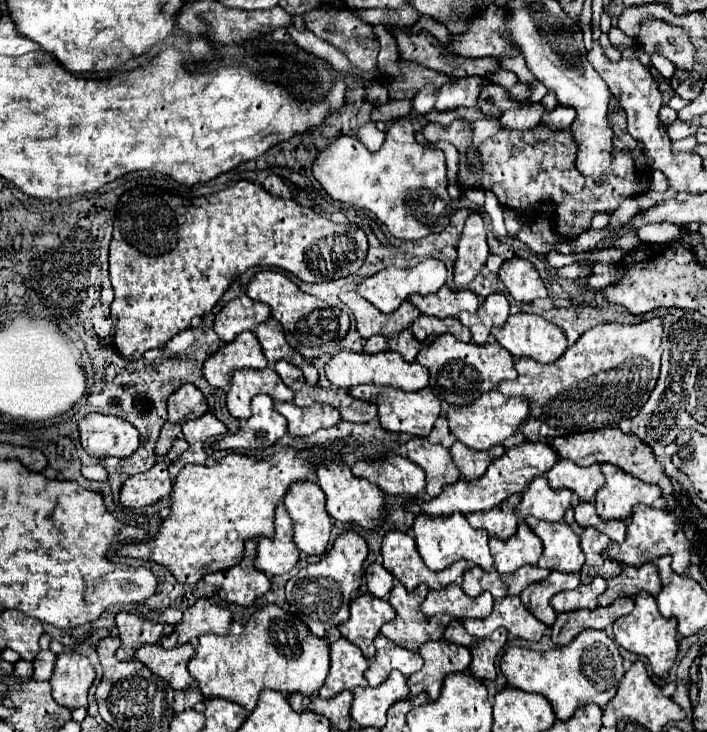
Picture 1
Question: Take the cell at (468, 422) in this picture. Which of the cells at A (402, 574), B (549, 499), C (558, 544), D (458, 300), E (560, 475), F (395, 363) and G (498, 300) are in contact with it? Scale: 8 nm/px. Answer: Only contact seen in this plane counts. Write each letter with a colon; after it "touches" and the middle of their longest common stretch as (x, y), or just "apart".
A: apart
B: apart
C: apart
D: apart
E: apart
F: apart
G: apart

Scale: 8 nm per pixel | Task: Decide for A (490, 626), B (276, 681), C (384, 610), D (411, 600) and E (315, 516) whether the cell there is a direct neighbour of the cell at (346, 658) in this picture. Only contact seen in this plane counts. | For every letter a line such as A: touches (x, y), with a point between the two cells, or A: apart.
A: apart
B: touches (328, 670)
C: touches (355, 645)
D: apart
E: apart

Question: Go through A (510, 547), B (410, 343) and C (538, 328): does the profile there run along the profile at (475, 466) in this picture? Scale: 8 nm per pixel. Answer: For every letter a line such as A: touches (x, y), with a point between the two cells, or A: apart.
A: apart
B: apart
C: apart

